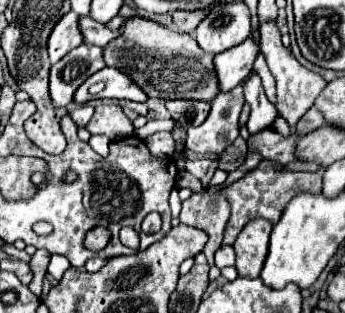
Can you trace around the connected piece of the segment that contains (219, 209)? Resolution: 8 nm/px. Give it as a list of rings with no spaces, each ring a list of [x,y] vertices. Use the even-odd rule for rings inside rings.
[[[220,193],[192,195],[190,199],[182,201],[180,221],[186,225],[196,225],[200,229],[206,229],[206,233],[210,235],[204,247],[204,255],[210,267],[214,267],[214,253],[222,245],[222,233],[228,217],[230,217],[230,205]]]

